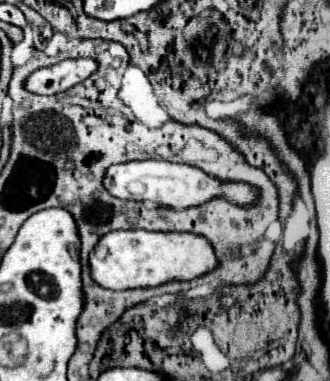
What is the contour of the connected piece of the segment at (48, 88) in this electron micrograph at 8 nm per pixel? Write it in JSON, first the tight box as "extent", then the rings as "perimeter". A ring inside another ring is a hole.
{"extent":[26,58,98,94],"perimeter":[[[76,58],[64,60],[48,68],[40,68],[26,80],[28,90],[34,94],[60,94],[86,78],[90,78],[98,70],[98,62],[94,58]]]}

